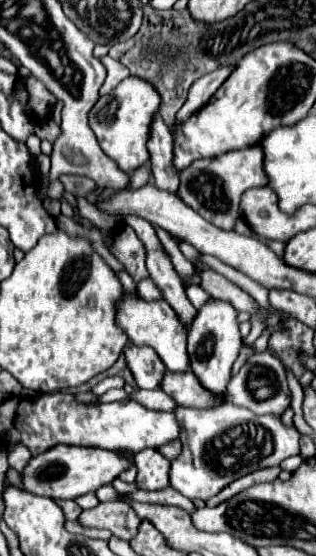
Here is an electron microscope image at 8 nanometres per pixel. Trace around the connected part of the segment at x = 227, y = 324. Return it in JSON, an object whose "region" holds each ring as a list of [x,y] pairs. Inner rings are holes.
{"region":[[[210,300],[204,304],[204,308],[198,310],[198,316],[194,318],[190,330],[188,330],[188,356],[190,356],[190,370],[200,380],[202,388],[210,390],[214,396],[224,396],[226,386],[230,382],[232,364],[238,358],[238,352],[242,348],[240,330],[236,322],[236,308],[222,300]]]}

